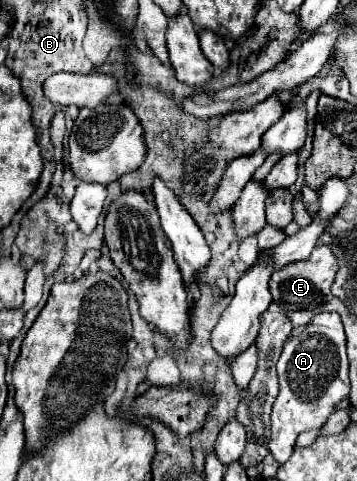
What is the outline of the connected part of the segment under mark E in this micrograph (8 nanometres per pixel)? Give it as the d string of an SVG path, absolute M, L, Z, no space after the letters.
M317 245L309 259L289 263L285 267L279 267L273 273L273 279L269 281L273 303L285 313L301 311L301 309L319 309L321 305L325 305L333 299L331 285L335 281L335 275L337 275L337 259L335 259L331 247Z

